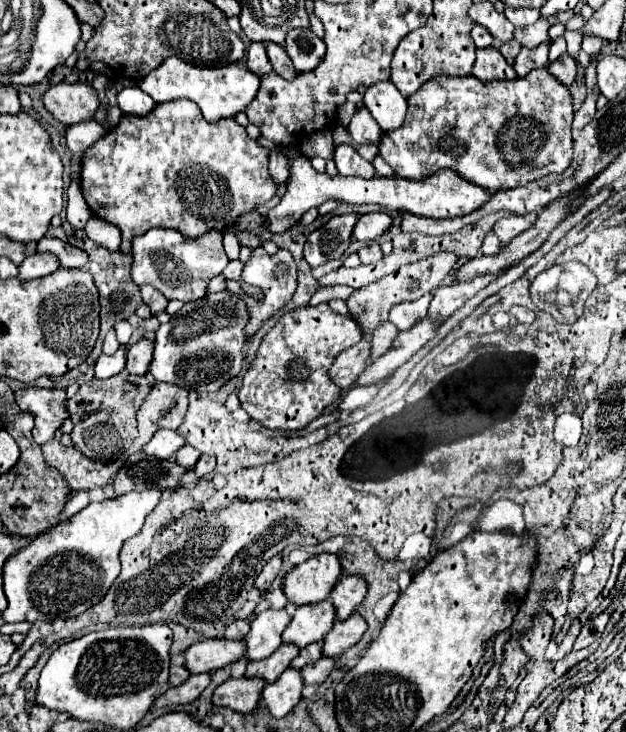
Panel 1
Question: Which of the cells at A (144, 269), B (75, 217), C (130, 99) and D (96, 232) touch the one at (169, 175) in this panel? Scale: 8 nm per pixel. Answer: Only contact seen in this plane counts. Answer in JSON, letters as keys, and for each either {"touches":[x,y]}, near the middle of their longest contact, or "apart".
{"A":{"touches":[172,229]},"B":{"touches":[83,197]},"C":{"touches":[140,115]},"D":{"touches":[112,225]}}

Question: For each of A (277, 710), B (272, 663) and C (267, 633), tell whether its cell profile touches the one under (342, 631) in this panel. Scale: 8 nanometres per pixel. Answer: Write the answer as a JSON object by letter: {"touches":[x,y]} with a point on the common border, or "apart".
{"A":"apart","B":"apart","C":"apart"}

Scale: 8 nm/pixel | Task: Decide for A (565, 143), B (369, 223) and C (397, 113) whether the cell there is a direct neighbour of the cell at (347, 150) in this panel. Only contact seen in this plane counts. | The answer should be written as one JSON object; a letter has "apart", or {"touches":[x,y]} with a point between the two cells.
{"A":{"touches":[374,167]},"B":"apart","C":"apart"}

